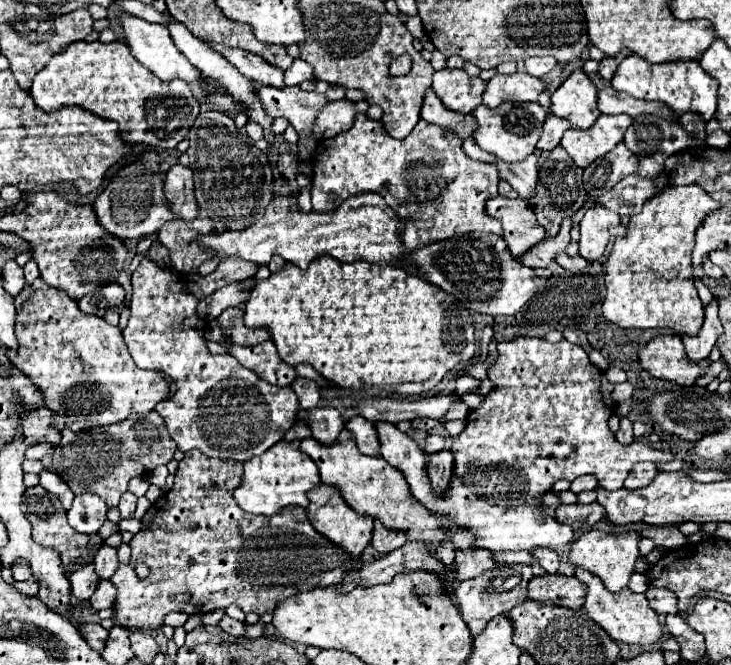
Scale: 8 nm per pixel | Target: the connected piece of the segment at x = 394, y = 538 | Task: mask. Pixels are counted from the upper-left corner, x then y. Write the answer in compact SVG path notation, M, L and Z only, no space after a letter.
M375 521L373 537L371 537L371 547L375 549L375 553L387 555L387 553L399 549L401 545L405 545L405 541L407 541L407 539L405 539L399 531L389 531L389 529L385 529L379 521Z

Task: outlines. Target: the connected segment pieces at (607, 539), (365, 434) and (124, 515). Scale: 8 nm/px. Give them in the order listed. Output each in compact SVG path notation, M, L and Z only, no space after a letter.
M589 531L583 533L571 547L569 553L569 561L573 567L583 567L587 571L591 571L593 575L597 575L603 585L611 591L617 593L623 587L627 587L629 577L635 571L635 561L639 557L639 535L635 531L627 531L627 533L603 533L603 531Z
M355 415L345 423L345 429L349 429L349 433L353 435L353 439L363 455L379 457L379 437L377 437L377 429L371 421L365 421L365 417Z
M125 493L119 501L119 511L121 511L121 519L131 519L133 513L135 513L135 503L137 503L137 497L131 495L131 493Z

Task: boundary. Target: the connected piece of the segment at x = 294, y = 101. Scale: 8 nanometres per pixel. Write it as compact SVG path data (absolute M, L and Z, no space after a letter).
M253 81L253 85L257 85L257 95L265 105L265 113L269 113L269 117L287 119L299 133L299 155L303 159L310 157L319 143L313 135L313 121L317 117L317 111L327 103L325 95L319 95L315 91L307 93L299 87L277 89L261 85L257 81Z

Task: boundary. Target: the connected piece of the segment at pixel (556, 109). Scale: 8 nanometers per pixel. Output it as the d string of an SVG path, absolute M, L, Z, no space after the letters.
M573 71L551 95L551 115L567 119L575 129L589 129L601 115L597 109L597 89L581 71Z

